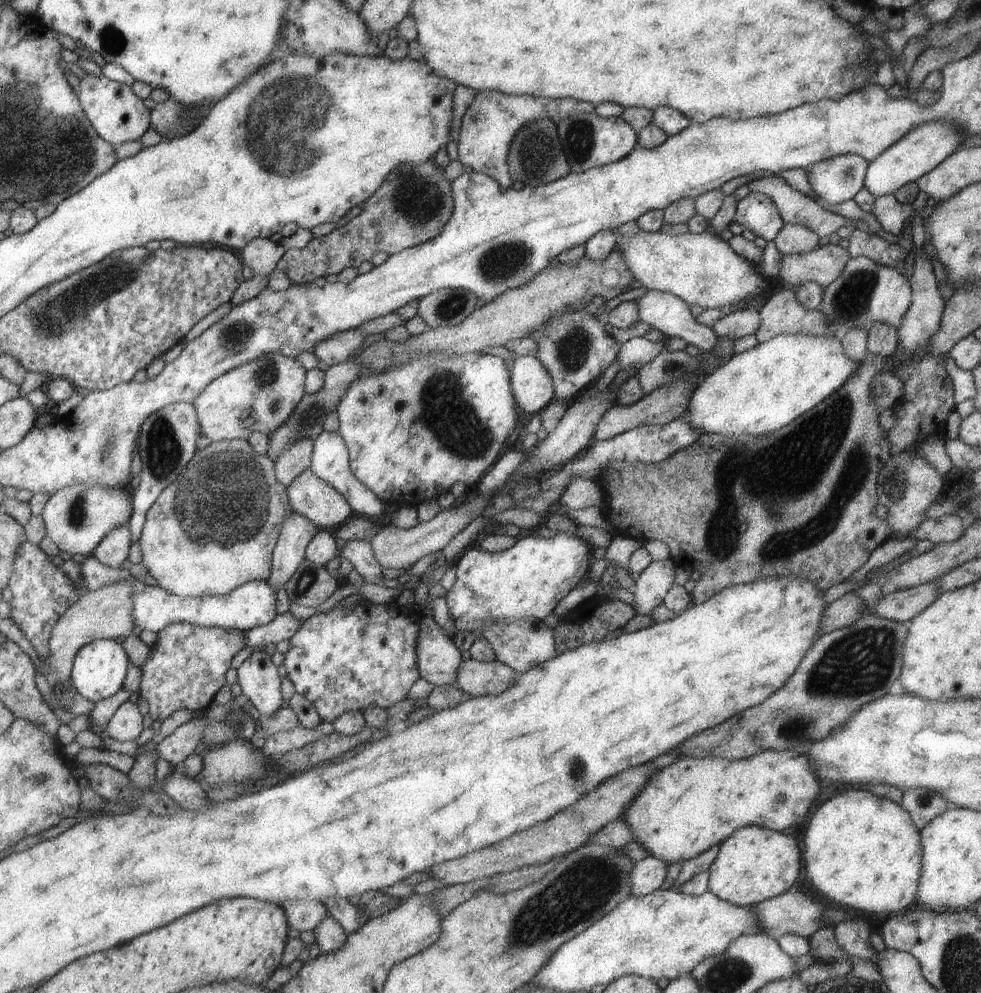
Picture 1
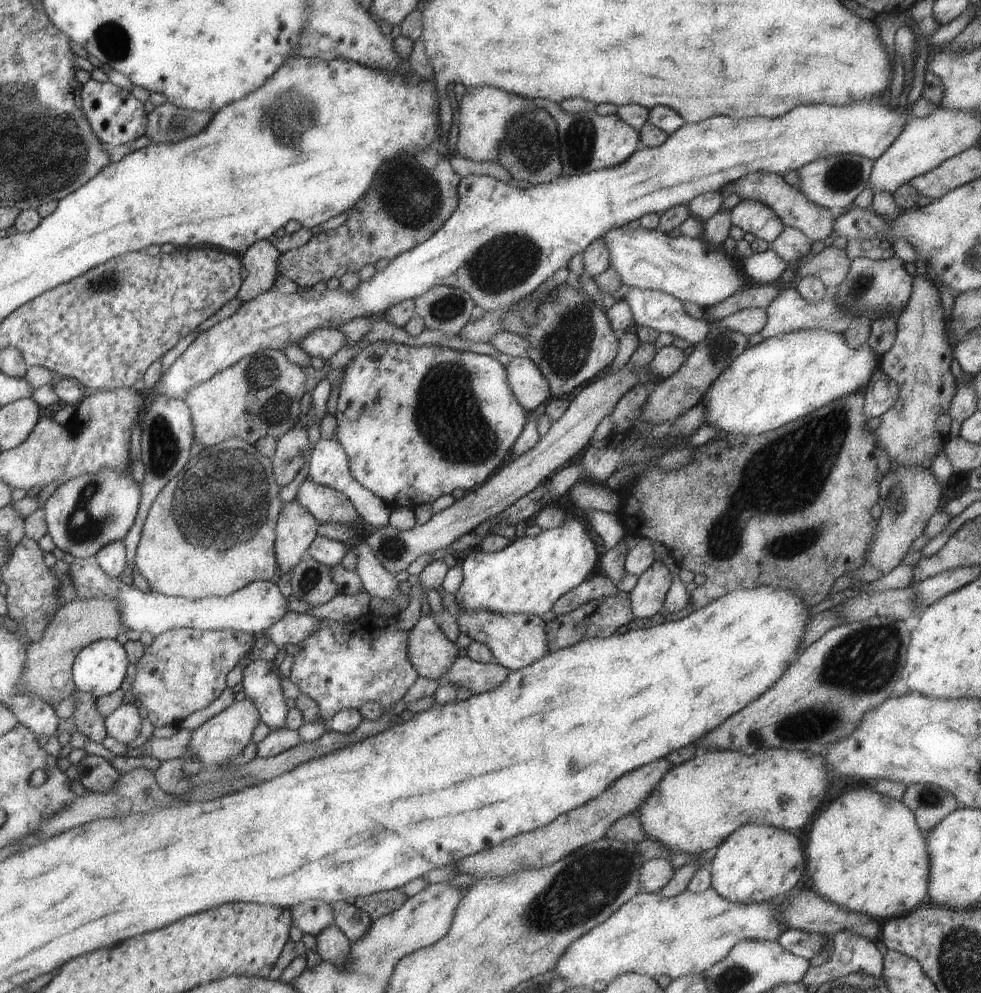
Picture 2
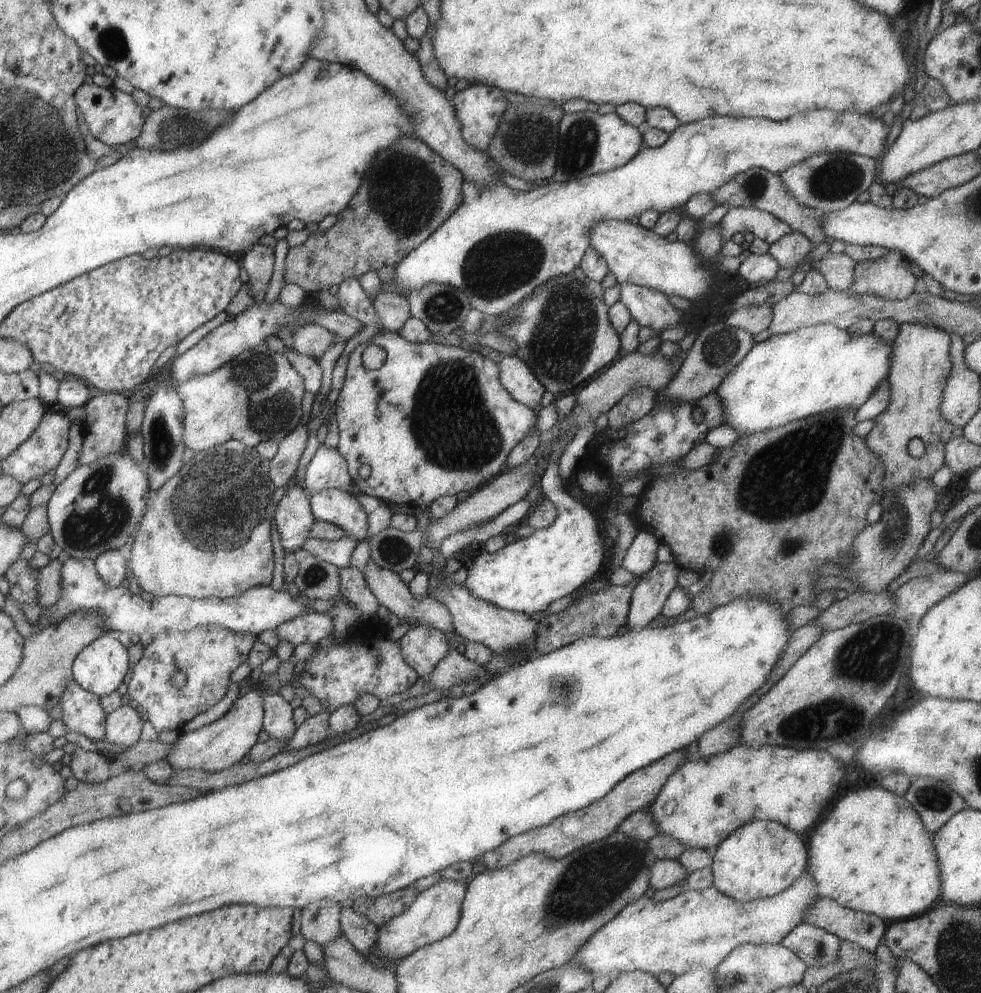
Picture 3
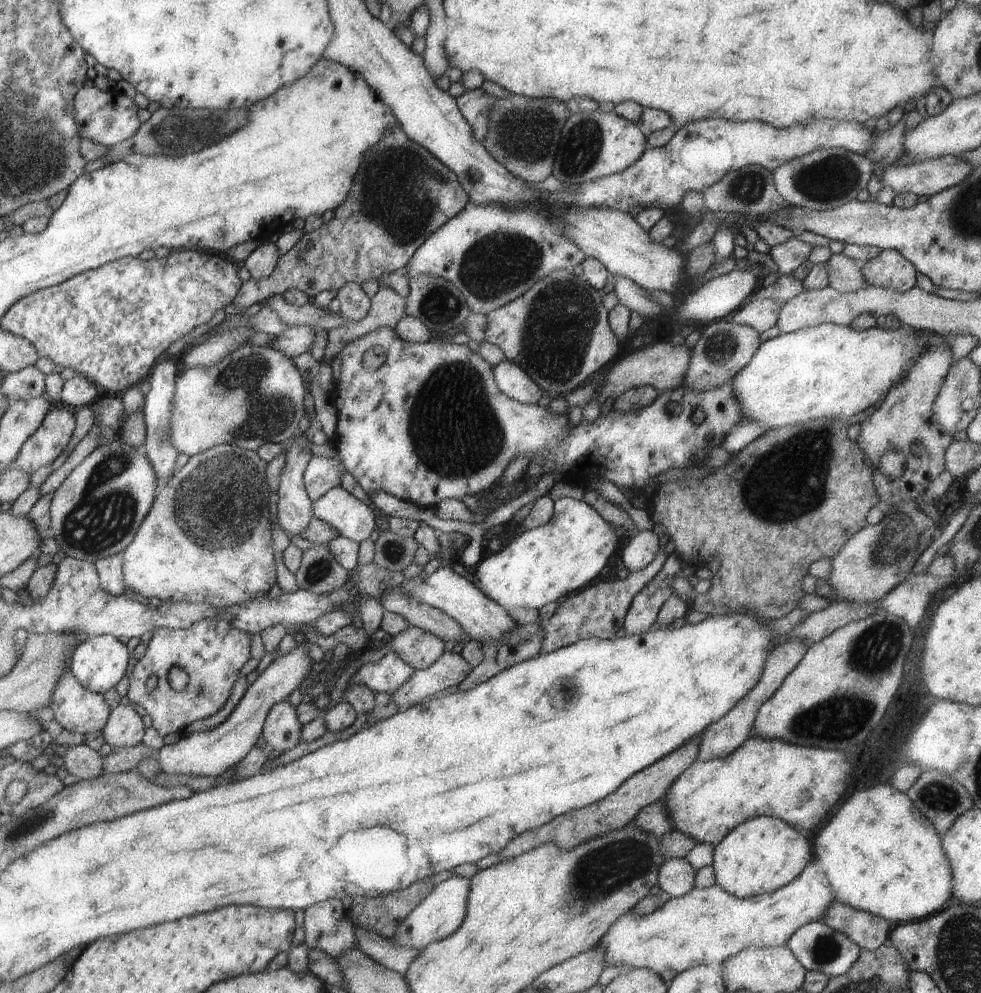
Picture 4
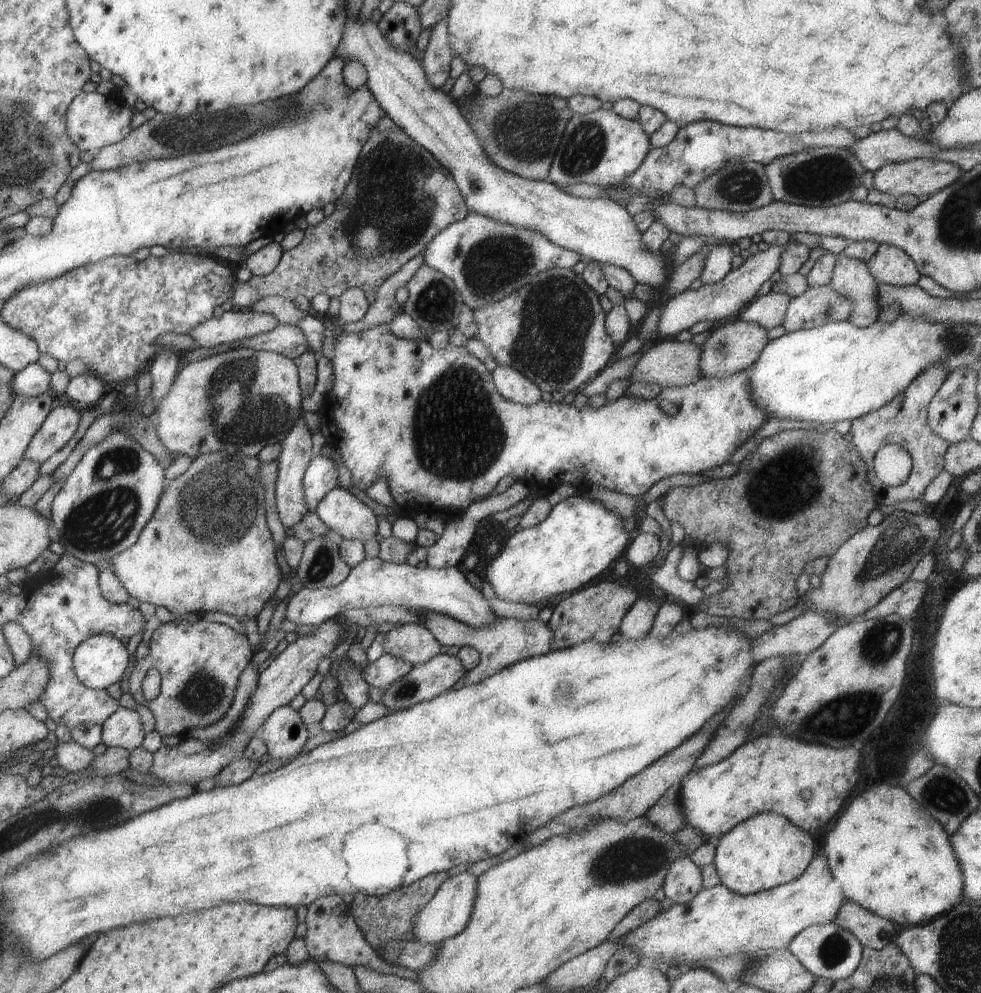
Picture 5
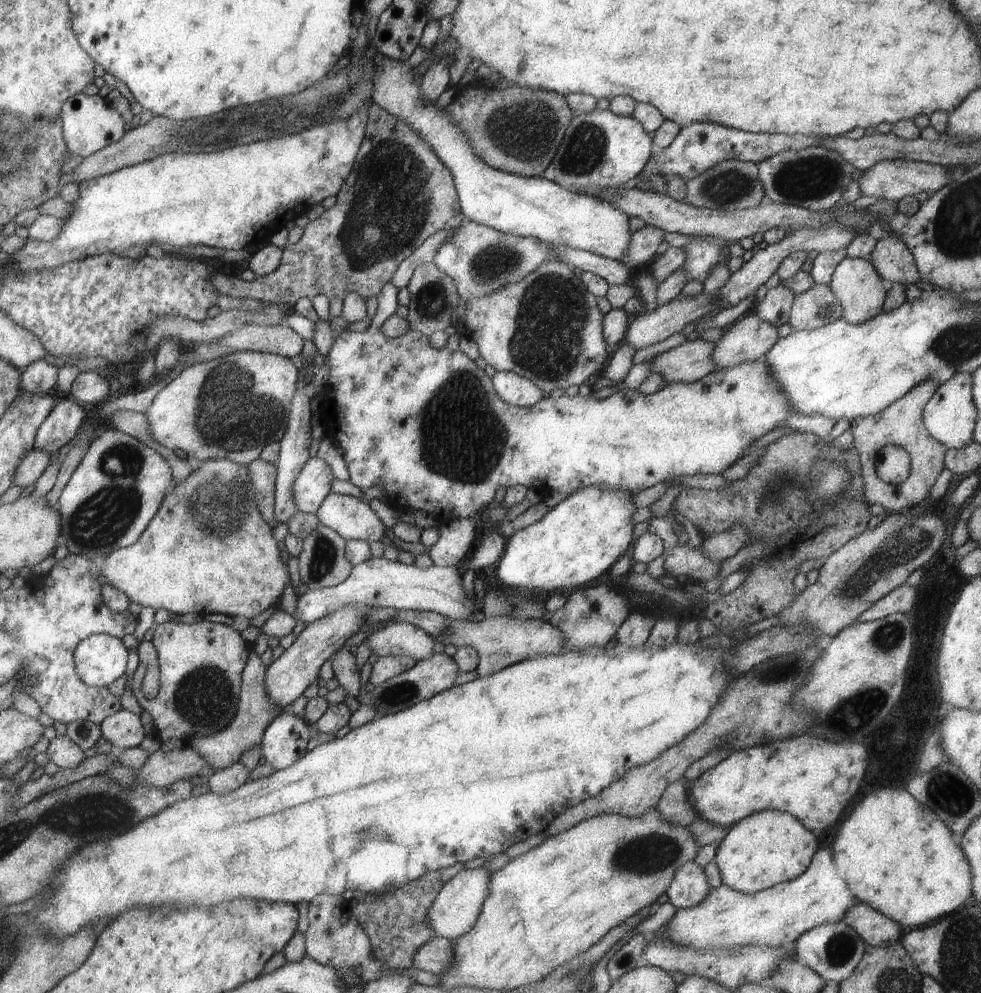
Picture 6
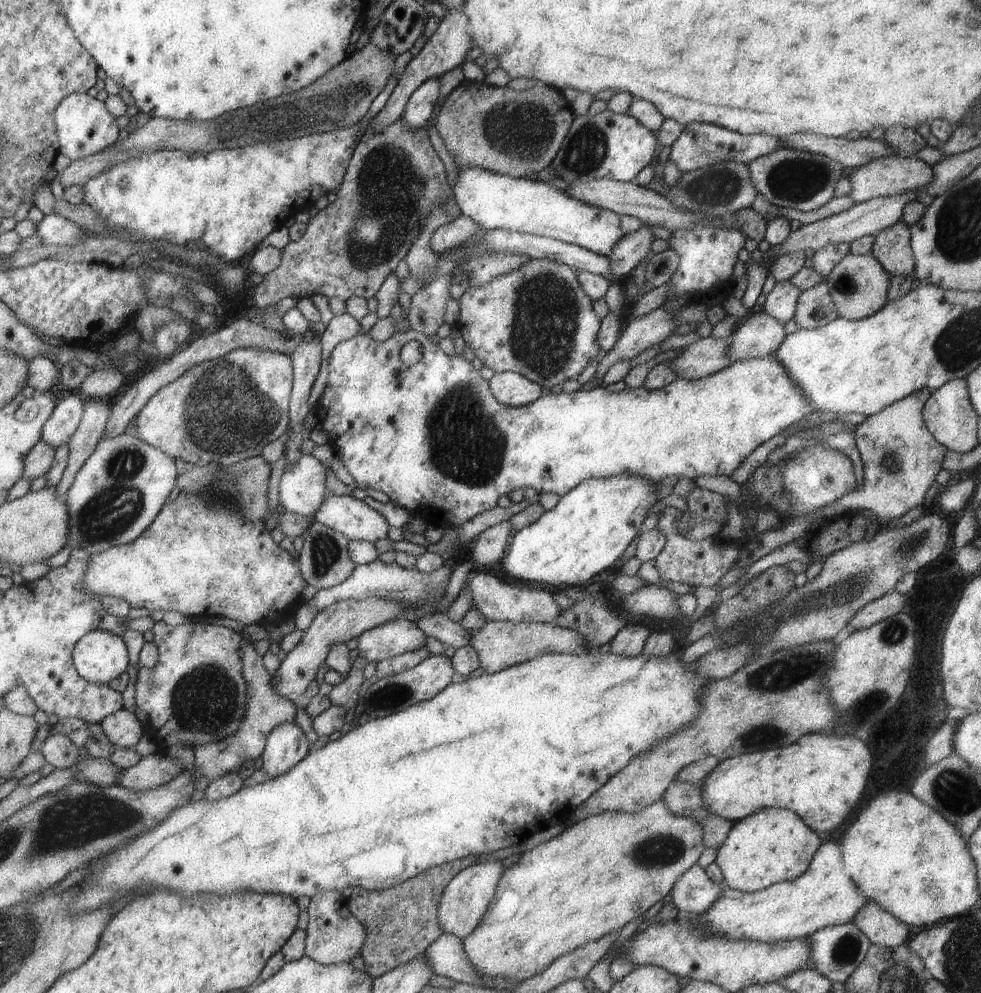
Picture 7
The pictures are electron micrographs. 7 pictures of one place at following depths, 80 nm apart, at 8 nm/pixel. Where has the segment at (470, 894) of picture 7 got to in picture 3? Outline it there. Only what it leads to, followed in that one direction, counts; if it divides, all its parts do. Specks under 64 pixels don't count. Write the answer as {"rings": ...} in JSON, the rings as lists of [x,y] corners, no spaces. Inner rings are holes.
{"rings":[[[439,880],[419,892],[403,912],[375,927],[376,939],[372,951],[365,956],[366,960],[378,969],[393,970],[392,965],[401,957],[451,934],[460,917],[460,904],[465,891],[466,885],[462,881]]]}

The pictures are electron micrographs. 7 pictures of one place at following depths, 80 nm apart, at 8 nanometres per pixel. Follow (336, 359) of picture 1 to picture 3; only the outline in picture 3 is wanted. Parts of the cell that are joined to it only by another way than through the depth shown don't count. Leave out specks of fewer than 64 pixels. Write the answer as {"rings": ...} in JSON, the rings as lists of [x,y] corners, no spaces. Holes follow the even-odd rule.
{"rings":[[[315,323],[303,325],[292,332],[291,350],[311,358],[320,358],[328,348],[335,344],[338,335]]]}

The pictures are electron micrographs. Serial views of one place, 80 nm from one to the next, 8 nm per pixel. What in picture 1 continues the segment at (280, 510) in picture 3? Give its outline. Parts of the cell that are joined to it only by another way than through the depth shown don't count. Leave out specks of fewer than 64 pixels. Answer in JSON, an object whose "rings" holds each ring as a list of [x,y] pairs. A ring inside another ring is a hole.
{"rings":[[[293,512],[280,528],[272,550],[270,573],[265,582],[277,592],[304,559],[304,550],[319,529],[307,518]]]}

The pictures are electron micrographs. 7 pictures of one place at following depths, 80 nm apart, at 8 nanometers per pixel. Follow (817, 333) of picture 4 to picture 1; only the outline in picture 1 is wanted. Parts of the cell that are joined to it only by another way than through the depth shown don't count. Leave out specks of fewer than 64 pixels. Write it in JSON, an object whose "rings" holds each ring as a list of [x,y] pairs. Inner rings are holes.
{"rings":[[[777,335],[742,353],[733,354],[729,360],[706,374],[688,396],[682,418],[689,428],[710,435],[767,434],[826,399],[855,372],[858,364],[843,354],[841,343],[835,337]]]}

